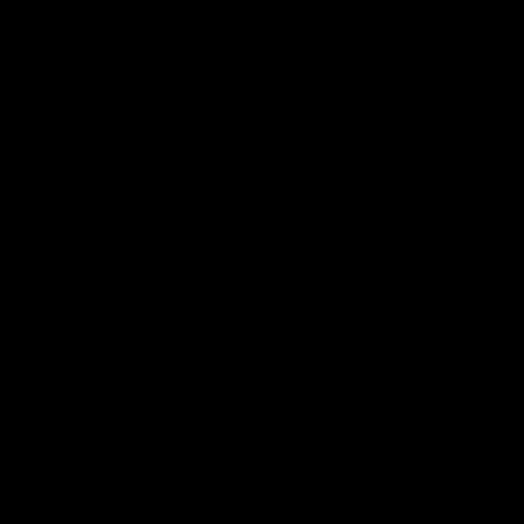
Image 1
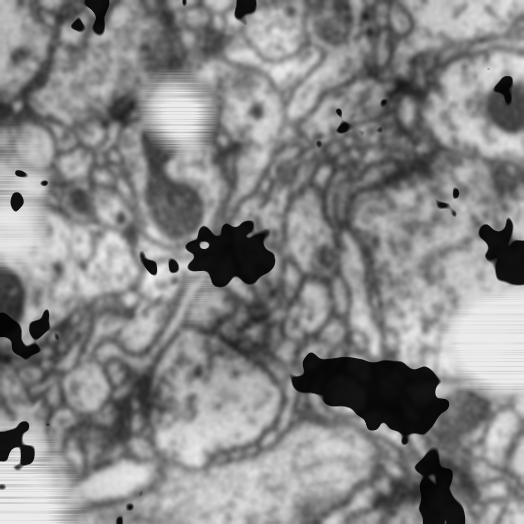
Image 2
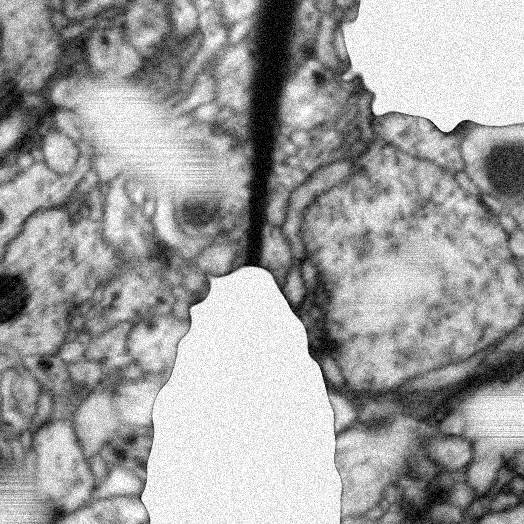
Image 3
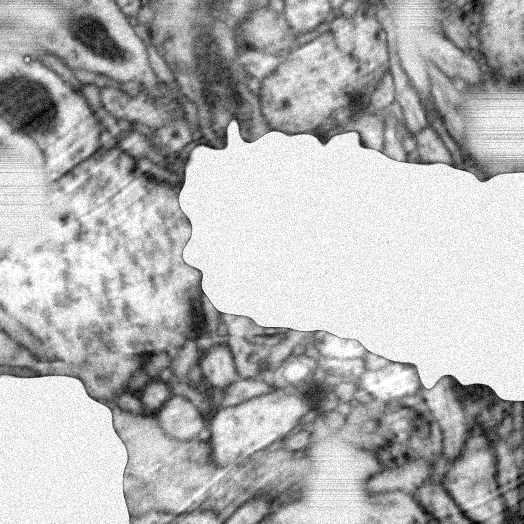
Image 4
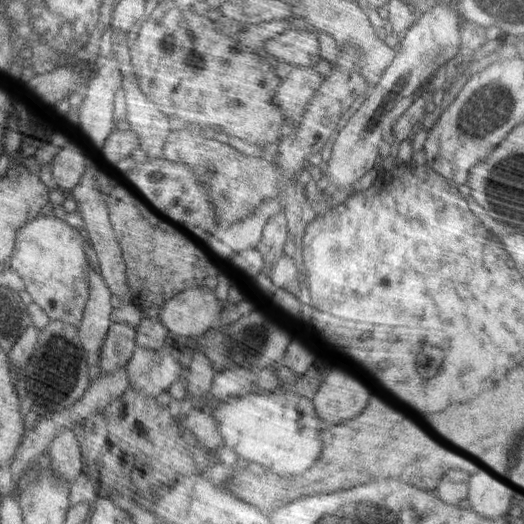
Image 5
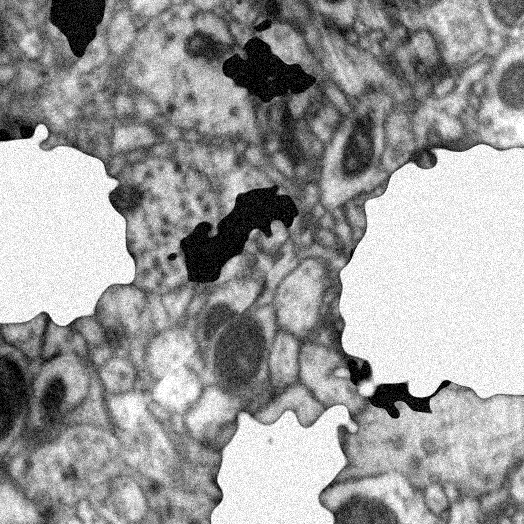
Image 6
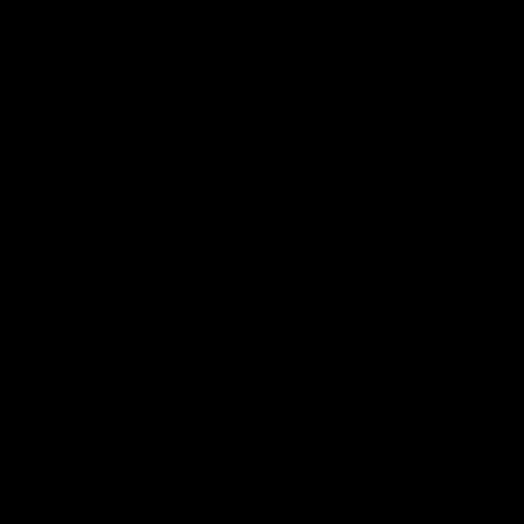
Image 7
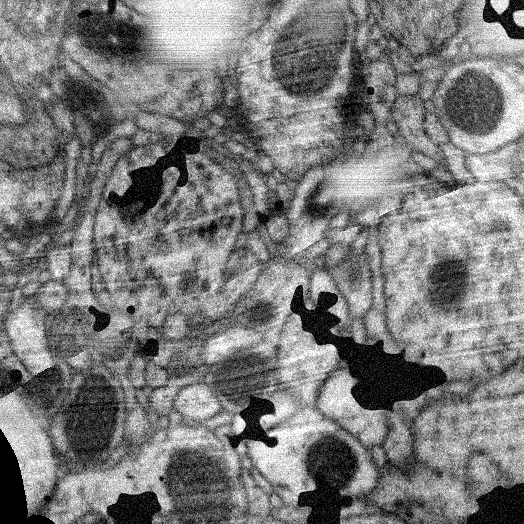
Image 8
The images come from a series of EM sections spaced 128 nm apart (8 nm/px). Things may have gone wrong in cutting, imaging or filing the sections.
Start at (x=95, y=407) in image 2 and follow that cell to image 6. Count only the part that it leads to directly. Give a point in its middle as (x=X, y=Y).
(x=173, y=386)

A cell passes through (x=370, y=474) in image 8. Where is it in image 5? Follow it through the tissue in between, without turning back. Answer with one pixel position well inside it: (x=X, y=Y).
(x=283, y=432)

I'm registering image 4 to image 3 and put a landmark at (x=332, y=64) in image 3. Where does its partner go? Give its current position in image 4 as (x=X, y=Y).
(x=143, y=73)

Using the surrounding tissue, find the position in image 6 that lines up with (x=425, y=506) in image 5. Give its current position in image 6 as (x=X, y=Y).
(x=417, y=508)

